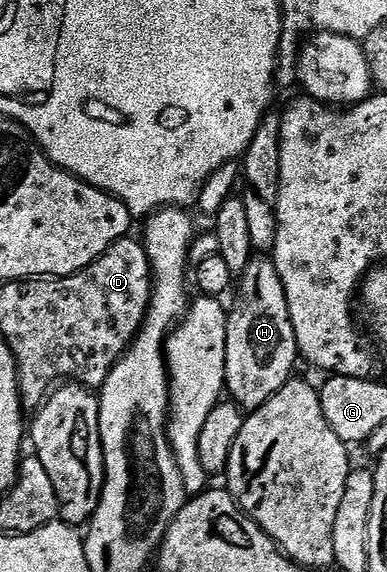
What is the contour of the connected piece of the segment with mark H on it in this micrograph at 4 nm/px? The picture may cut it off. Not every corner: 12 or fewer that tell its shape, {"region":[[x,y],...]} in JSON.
{"region":[[252,256],[227,314],[225,393],[260,409],[300,360],[281,275]]}

